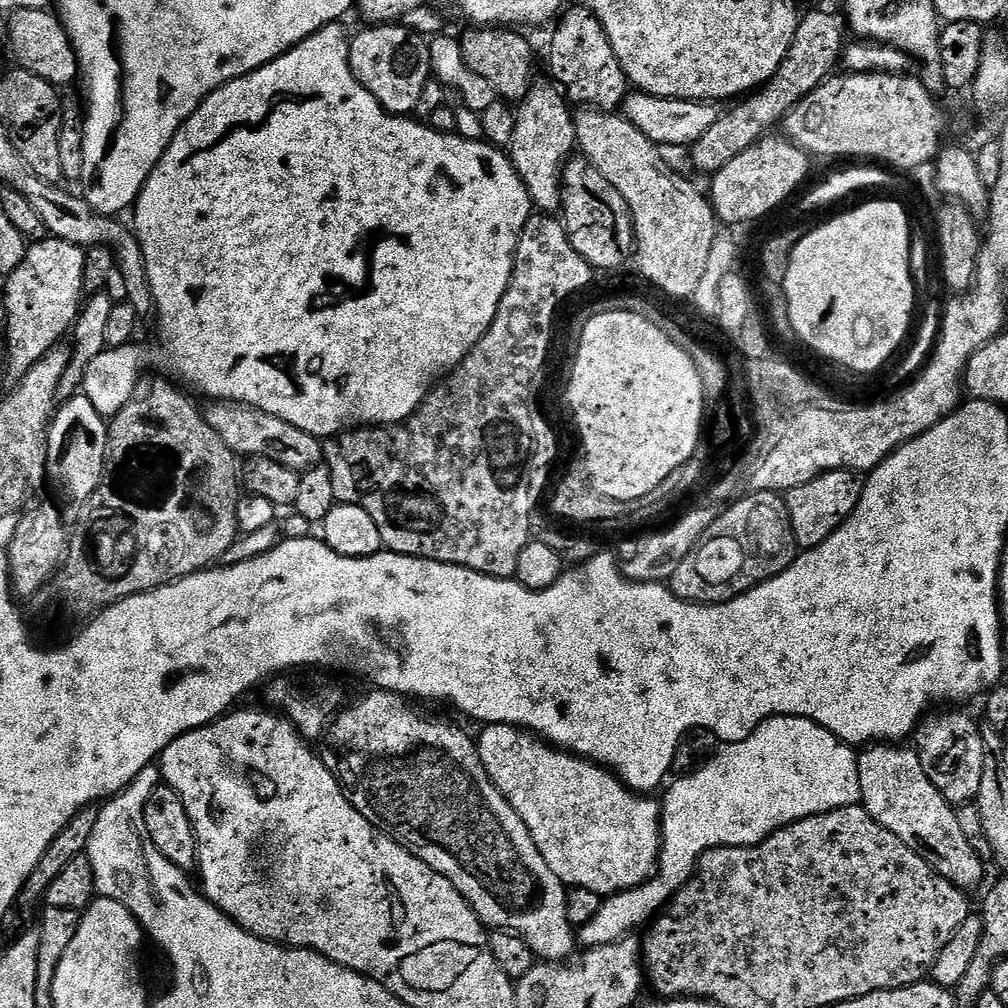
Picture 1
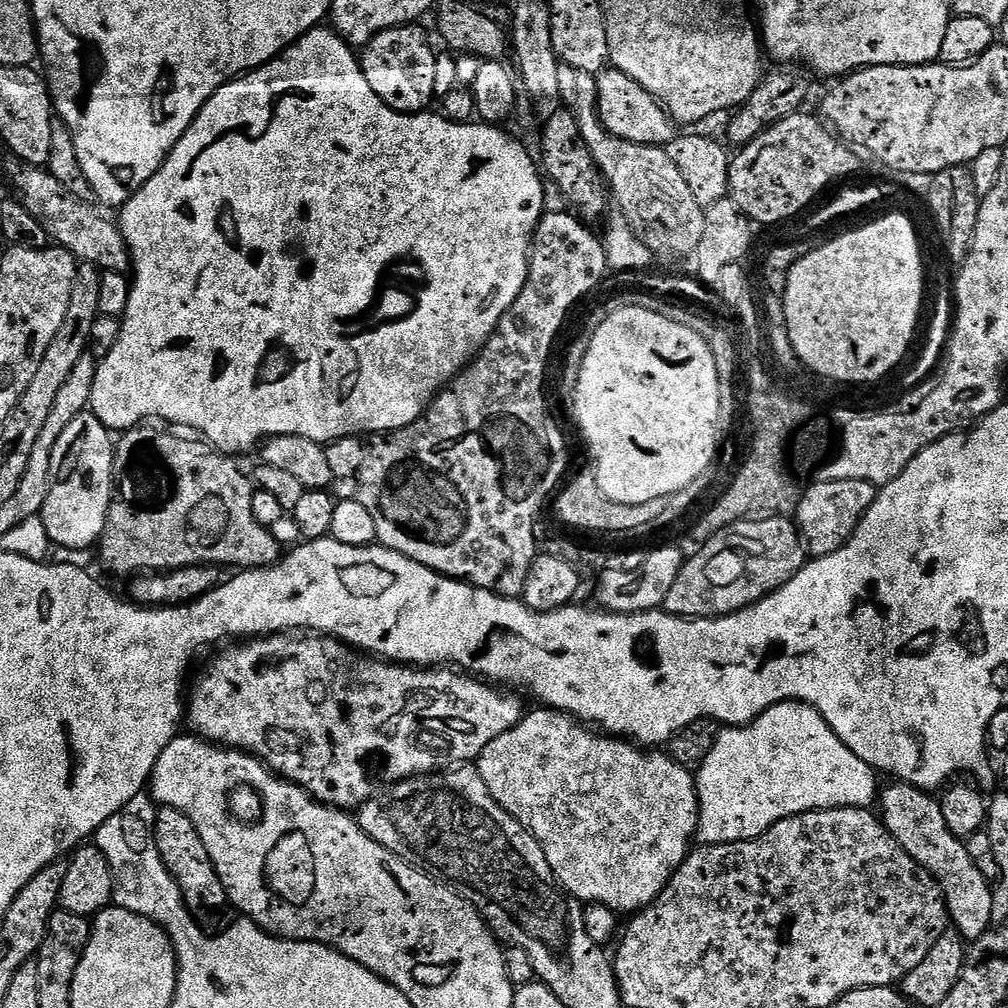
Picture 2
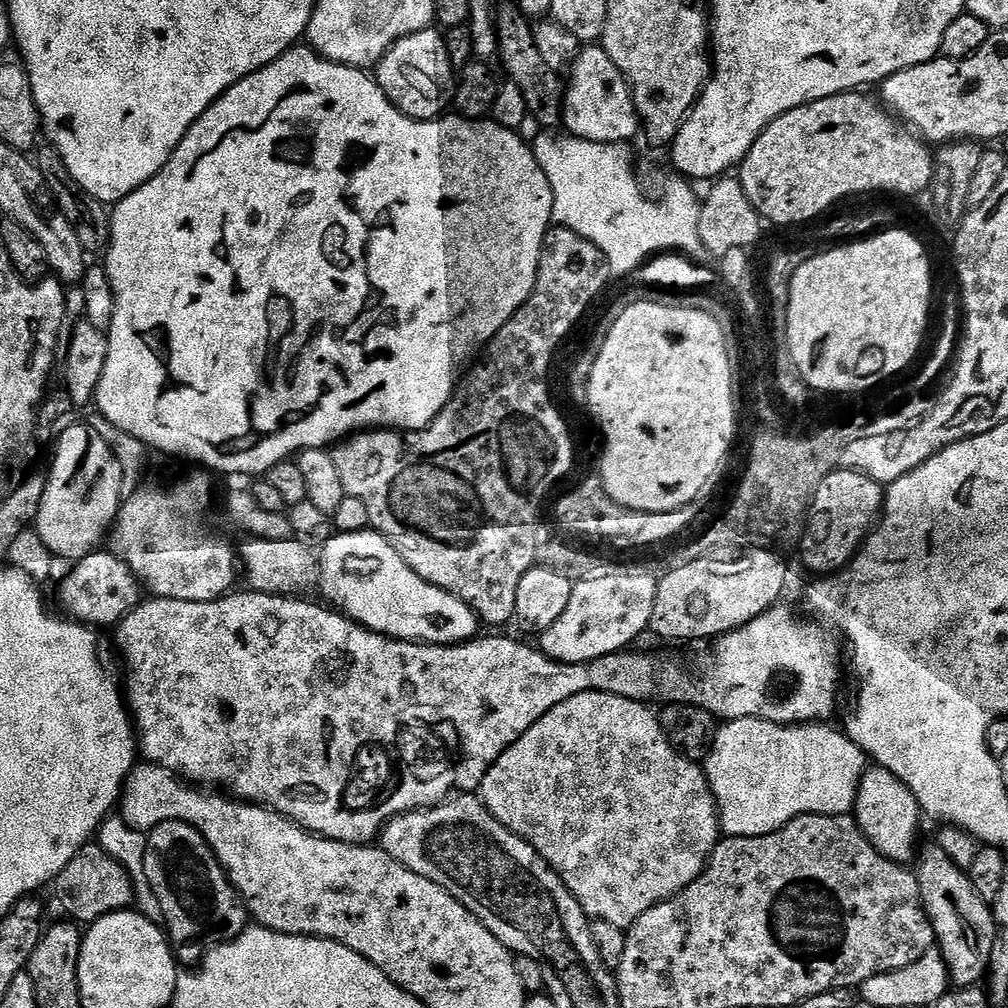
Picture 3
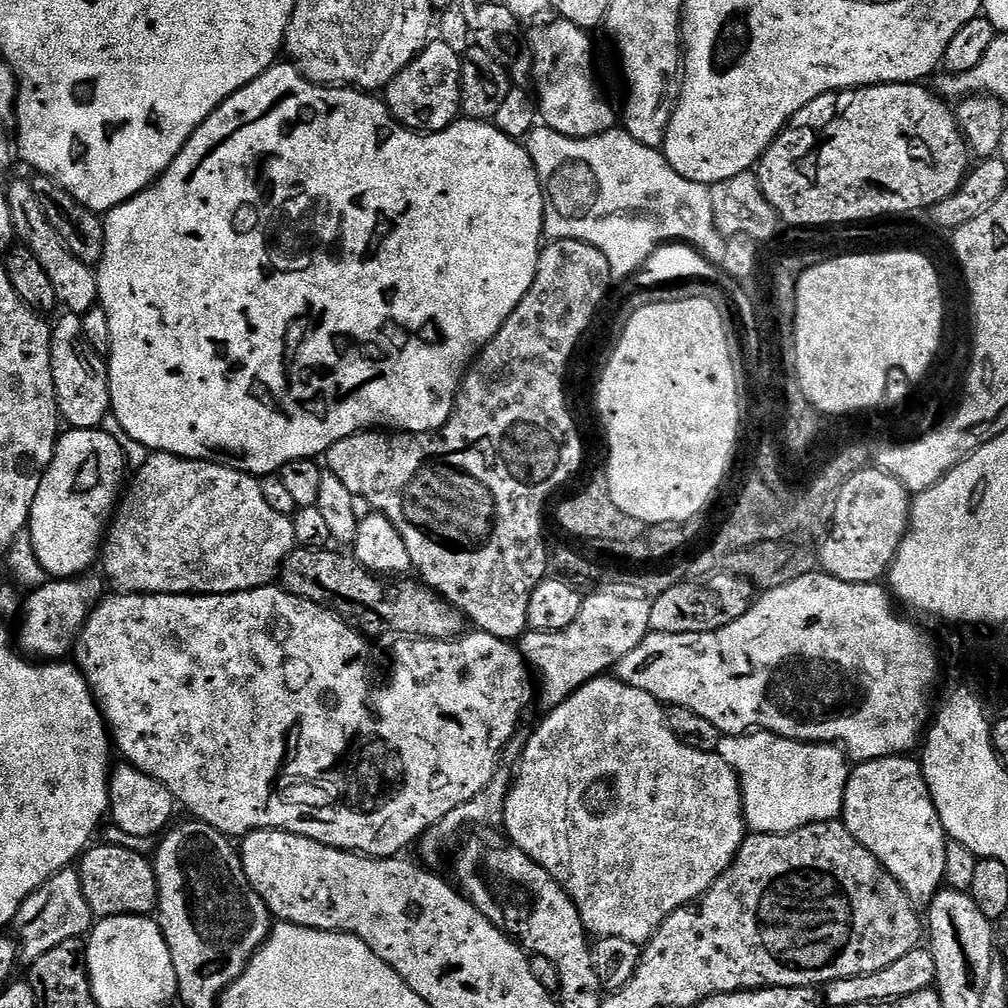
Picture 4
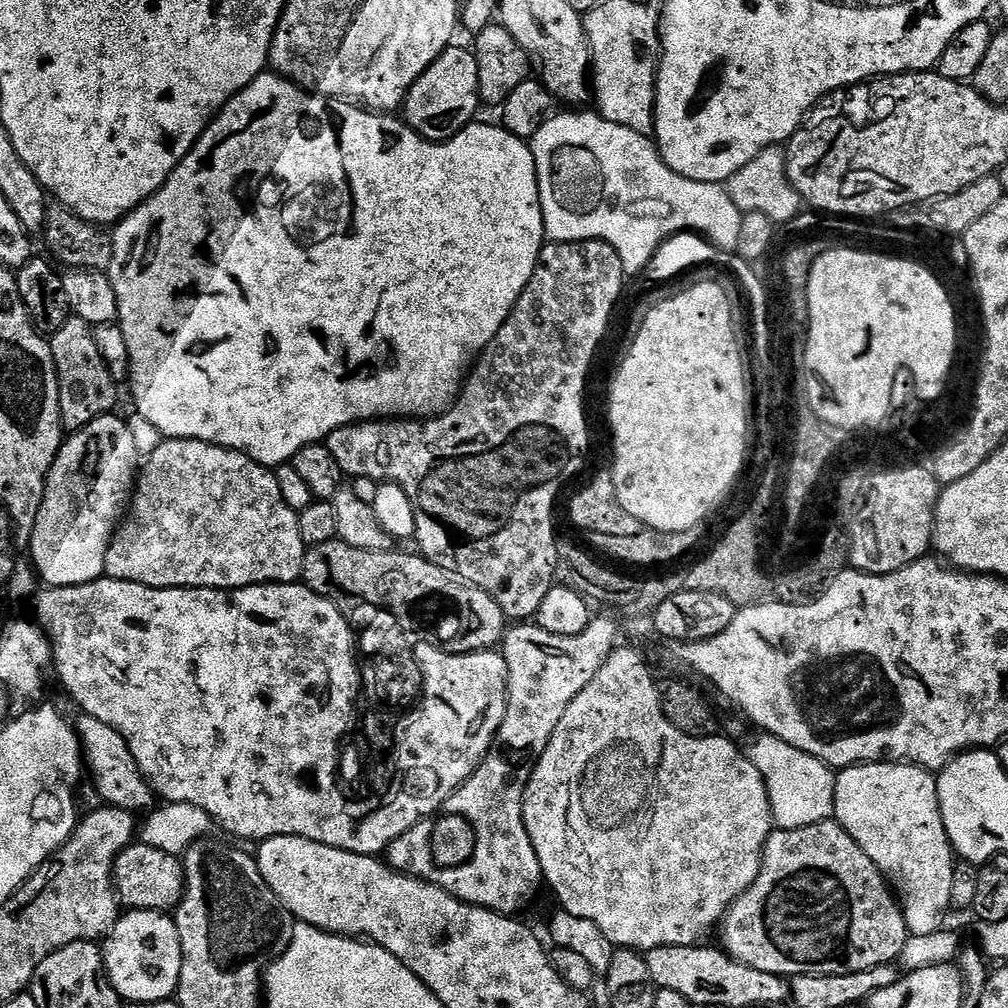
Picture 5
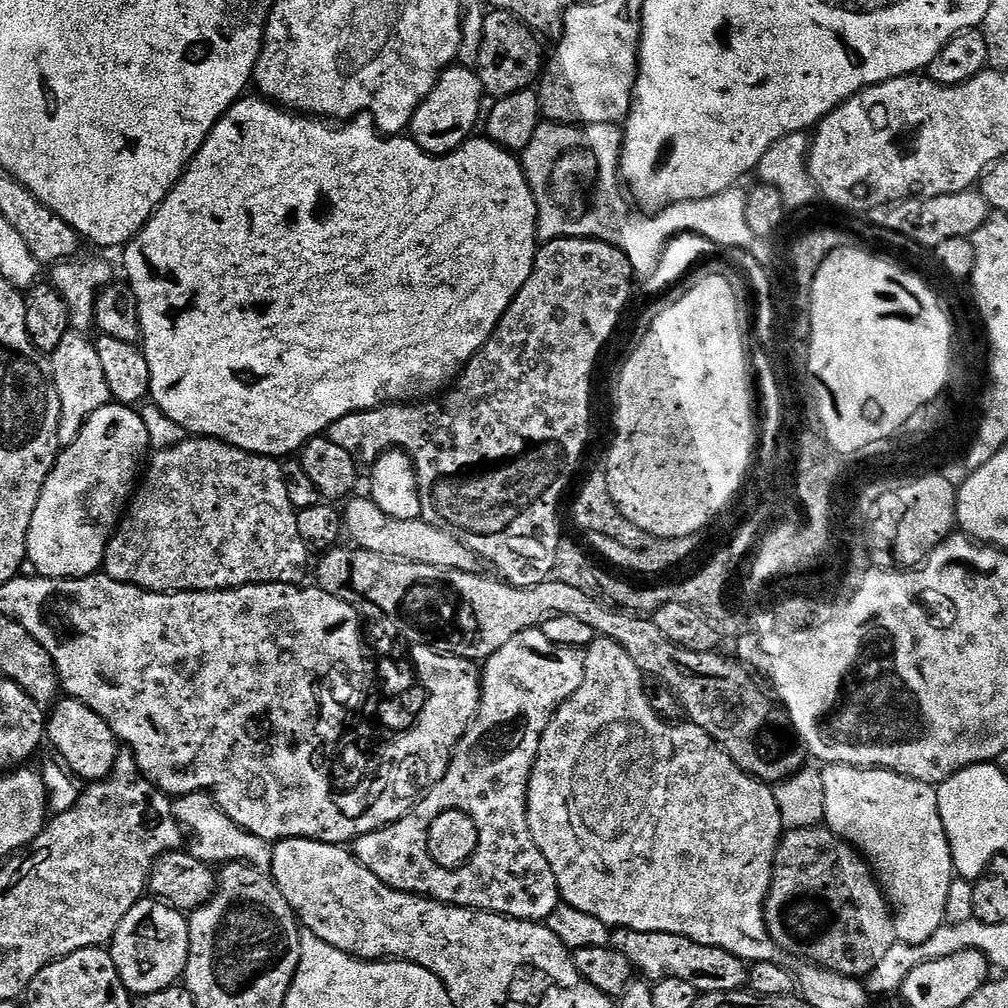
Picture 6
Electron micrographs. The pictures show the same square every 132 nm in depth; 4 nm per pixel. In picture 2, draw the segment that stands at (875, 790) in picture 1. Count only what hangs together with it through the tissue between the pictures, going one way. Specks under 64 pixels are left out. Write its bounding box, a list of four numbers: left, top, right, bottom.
[878,782,993,942]

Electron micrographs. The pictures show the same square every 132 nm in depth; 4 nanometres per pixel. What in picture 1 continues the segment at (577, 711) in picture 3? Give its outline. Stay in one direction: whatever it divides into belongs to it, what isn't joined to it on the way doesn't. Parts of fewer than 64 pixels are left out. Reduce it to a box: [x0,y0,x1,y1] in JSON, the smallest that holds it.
[478,724,662,898]

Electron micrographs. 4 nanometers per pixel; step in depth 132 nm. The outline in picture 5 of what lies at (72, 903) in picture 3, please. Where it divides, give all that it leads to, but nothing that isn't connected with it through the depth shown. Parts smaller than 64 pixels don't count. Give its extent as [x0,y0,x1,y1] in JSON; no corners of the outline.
[112,842,184,913]

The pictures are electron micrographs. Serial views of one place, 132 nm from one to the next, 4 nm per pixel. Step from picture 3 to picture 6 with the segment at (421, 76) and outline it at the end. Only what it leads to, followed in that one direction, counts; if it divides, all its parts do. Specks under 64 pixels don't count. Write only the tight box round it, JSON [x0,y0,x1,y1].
[410,66,486,156]

